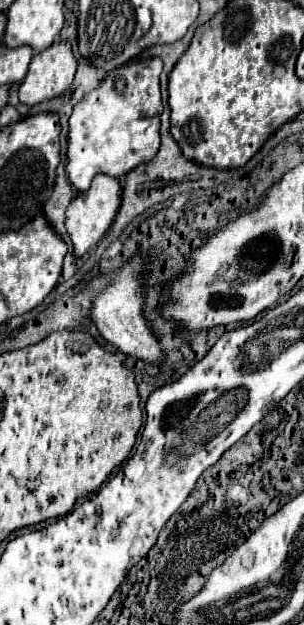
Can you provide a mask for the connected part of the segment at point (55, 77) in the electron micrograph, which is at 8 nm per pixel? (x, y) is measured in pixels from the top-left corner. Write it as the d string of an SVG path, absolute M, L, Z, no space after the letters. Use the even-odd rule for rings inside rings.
M57 40L57 44L45 48L33 56L27 76L19 86L21 104L33 106L43 100L63 94L77 72L77 60L71 52L67 40Z

